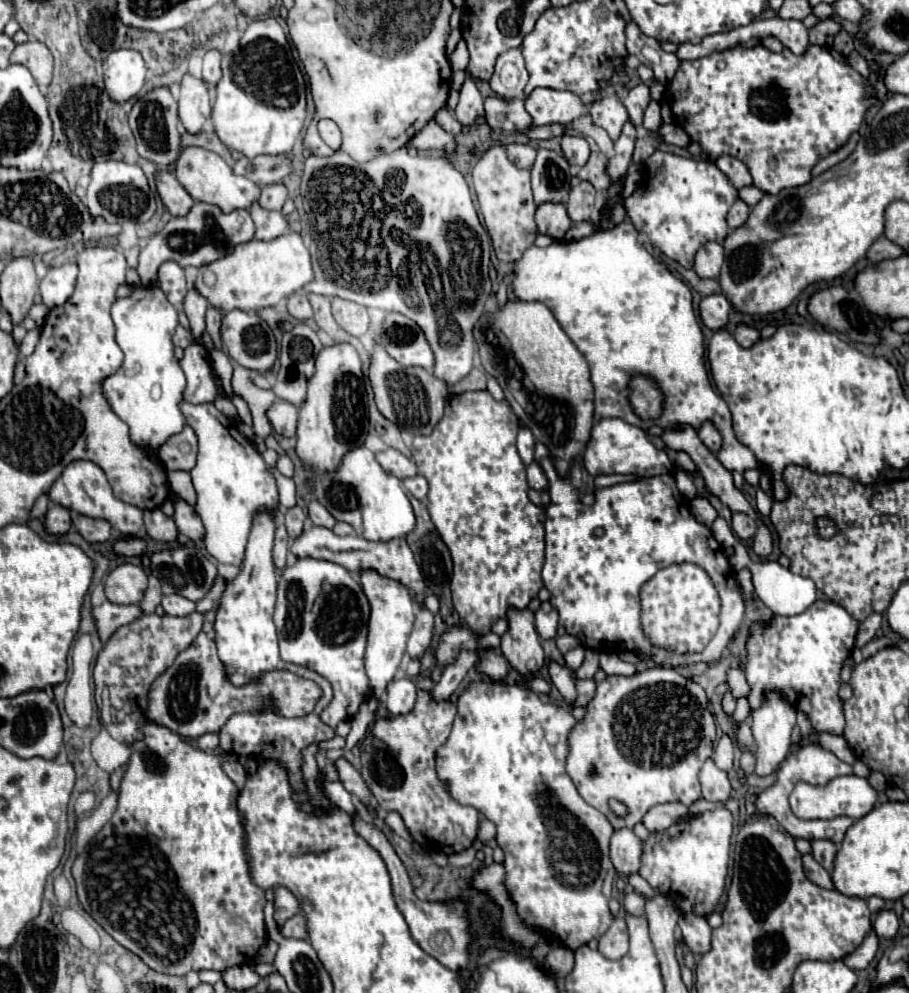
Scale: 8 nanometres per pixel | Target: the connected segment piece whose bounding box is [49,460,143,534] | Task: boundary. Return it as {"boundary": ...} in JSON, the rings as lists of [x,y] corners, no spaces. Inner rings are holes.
{"boundary":[[[75,460],[61,472],[61,476],[55,480],[55,484],[49,490],[49,500],[61,506],[67,506],[69,510],[75,510],[79,514],[87,514],[91,518],[107,518],[121,534],[137,534],[143,528],[143,510],[139,510],[137,506],[119,502],[113,496],[103,470],[87,460]]]}

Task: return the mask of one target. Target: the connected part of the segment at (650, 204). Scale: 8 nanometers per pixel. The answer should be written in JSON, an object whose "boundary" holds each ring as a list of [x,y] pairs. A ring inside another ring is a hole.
{"boundary":[[[657,150],[645,160],[645,172],[637,190],[625,198],[627,216],[639,234],[645,234],[655,248],[693,268],[693,258],[705,242],[723,244],[729,226],[727,210],[737,200],[737,188],[713,160],[693,160]]]}

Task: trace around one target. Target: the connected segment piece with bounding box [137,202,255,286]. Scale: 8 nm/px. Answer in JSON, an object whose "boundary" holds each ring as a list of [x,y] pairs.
{"boundary":[[[197,202],[185,216],[171,218],[141,250],[139,256],[139,266],[137,272],[143,280],[143,286],[149,286],[157,278],[157,268],[173,260],[181,268],[185,266],[207,266],[219,258],[225,258],[237,244],[249,242],[255,236],[255,226],[251,222],[251,216],[247,210],[233,210],[233,212],[223,212],[219,206]]]}

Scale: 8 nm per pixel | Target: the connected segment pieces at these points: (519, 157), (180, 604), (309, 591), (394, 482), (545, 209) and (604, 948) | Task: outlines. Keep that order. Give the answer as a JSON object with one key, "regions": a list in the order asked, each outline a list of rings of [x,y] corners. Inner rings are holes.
{"regions":[[[[509,144],[507,146],[507,156],[519,168],[531,168],[533,162],[535,162],[535,152],[537,150],[531,148],[531,146],[527,146],[527,144]]],[[[173,594],[173,596],[163,596],[161,606],[165,608],[165,612],[167,612],[169,616],[187,616],[187,614],[195,612],[195,602],[187,600],[187,598],[183,598],[183,596],[177,596],[177,594]]],[[[297,560],[279,576],[273,620],[277,626],[281,658],[315,670],[333,686],[333,700],[321,712],[321,720],[331,728],[343,720],[351,720],[369,694],[369,680],[363,666],[369,602],[359,580],[343,566],[327,560]]],[[[361,446],[359,450],[351,450],[351,454],[347,454],[347,458],[343,458],[339,470],[335,474],[313,474],[313,494],[315,498],[319,498],[319,502],[323,502],[323,506],[327,506],[327,510],[331,510],[331,514],[337,520],[343,520],[347,524],[351,524],[355,528],[355,532],[359,536],[363,536],[365,540],[371,542],[387,542],[393,538],[401,538],[407,536],[413,528],[415,528],[415,514],[411,508],[411,502],[407,498],[407,494],[401,488],[401,480],[383,472],[383,468],[379,466],[379,462],[375,462],[375,456],[371,450],[367,450],[365,446]]],[[[537,206],[535,212],[539,234],[547,234],[553,238],[553,242],[561,242],[565,238],[565,232],[571,228],[571,218],[565,210],[565,206]]],[[[615,918],[609,930],[599,938],[599,952],[605,958],[621,958],[629,948],[629,936],[627,936],[627,924],[623,918]]]]}

